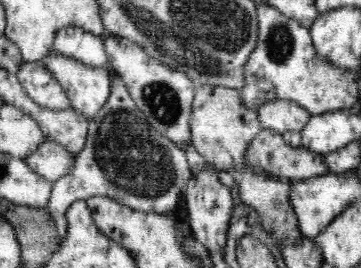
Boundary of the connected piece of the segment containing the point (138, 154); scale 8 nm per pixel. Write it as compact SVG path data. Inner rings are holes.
M111 72L110 75L112 86L110 98L93 119L88 121L88 134L84 148L77 154L70 172L52 184L50 202L46 209L52 215L61 240L66 238L66 211L77 200L86 201L93 196L106 196L139 211L168 214L173 213L184 199L188 181L193 177L188 168L184 149L166 138L159 130L152 128L122 84L122 79Z

